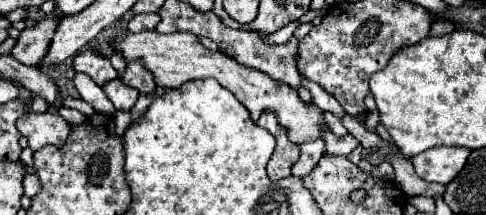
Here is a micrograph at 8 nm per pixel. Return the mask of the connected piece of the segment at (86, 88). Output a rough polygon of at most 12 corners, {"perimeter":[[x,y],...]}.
{"perimeter":[[77,73],[81,99],[97,113],[113,115],[115,107],[89,75]]}

